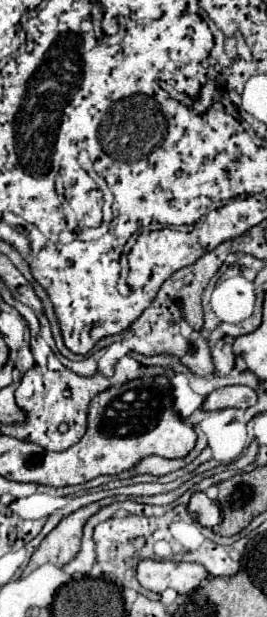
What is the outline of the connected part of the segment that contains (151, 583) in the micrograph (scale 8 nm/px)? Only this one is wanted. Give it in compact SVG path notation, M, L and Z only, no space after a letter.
M142 560L138 564L138 582L152 592L174 588L178 594L186 594L196 590L204 578L208 578L208 570L202 564L168 560Z

